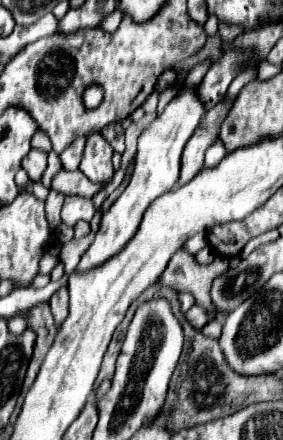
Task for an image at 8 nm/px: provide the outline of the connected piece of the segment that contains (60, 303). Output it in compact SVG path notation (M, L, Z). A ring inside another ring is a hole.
M62 286L60 290L56 290L50 298L50 308L54 314L54 322L60 326L68 314L68 286Z

